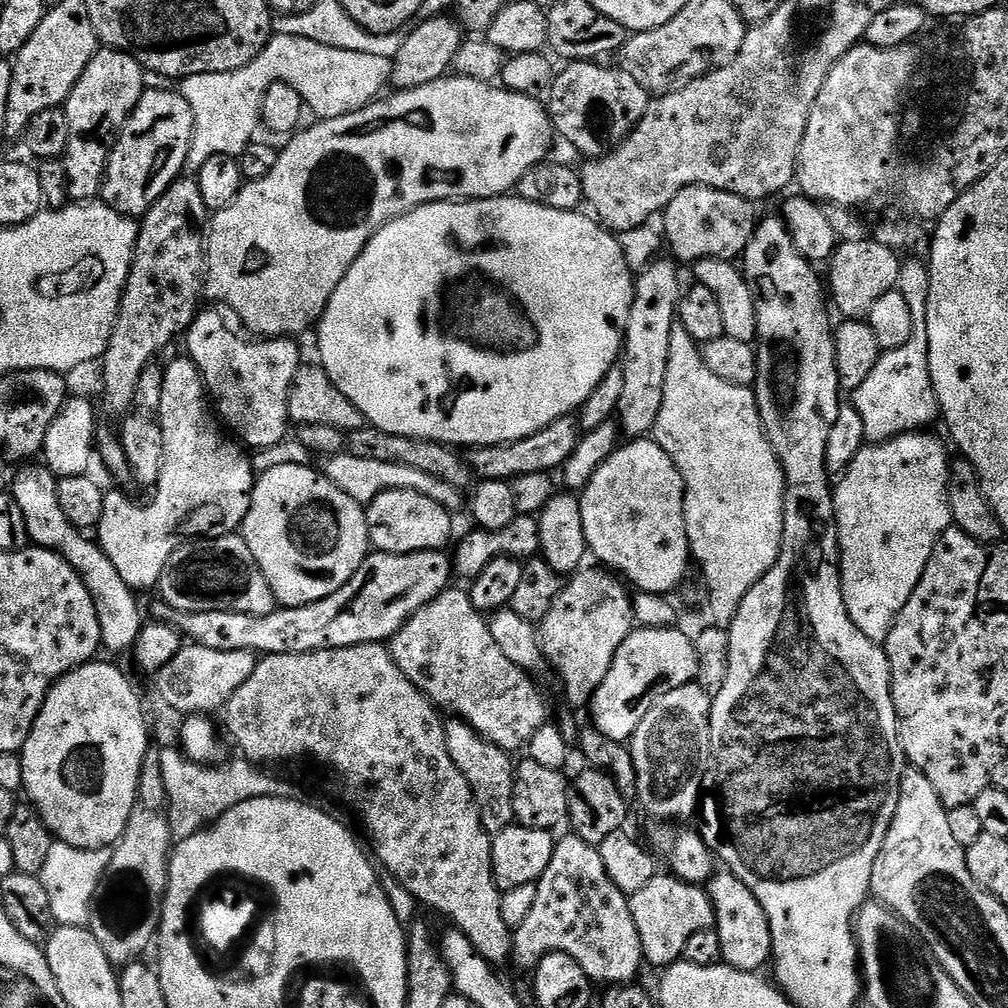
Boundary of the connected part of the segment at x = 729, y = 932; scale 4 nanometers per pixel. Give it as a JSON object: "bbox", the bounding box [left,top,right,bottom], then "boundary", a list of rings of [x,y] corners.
{"bbox":[706,870,772,972],"boundary":[[[720,870],[707,881],[706,891],[712,899],[714,914],[716,915],[715,929],[719,940],[722,941],[722,961],[732,968],[737,968],[743,972],[761,971],[760,967],[767,965],[772,958],[772,935],[770,934],[770,922],[754,894],[746,886],[746,882],[738,879],[733,872]]]}

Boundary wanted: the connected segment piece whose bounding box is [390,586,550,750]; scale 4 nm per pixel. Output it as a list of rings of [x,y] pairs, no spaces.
[[[449,586],[438,598],[431,600],[426,606],[419,608],[411,616],[400,631],[390,641],[392,657],[406,678],[418,686],[422,694],[432,699],[432,703],[445,713],[465,720],[480,736],[486,737],[491,744],[499,748],[513,750],[523,749],[544,724],[549,723],[548,700],[540,693],[533,677],[523,668],[514,666],[506,654],[502,654],[502,646],[494,642],[488,629],[488,620],[472,604],[472,597],[457,586]]]

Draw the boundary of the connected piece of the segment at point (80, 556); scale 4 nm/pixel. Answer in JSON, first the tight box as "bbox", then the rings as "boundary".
{"bbox":[10,462,146,653],"boundary":[[[32,462],[21,468],[24,469],[17,476],[11,477],[10,491],[18,506],[22,506],[29,541],[37,548],[51,548],[80,575],[86,590],[90,590],[94,606],[98,610],[103,647],[107,651],[109,648],[112,652],[131,653],[138,634],[146,623],[145,617],[140,617],[140,604],[136,601],[131,586],[128,585],[131,583],[122,574],[118,574],[114,562],[110,562],[110,558],[100,549],[99,543],[93,537],[92,540],[88,537],[91,535],[73,526],[70,518],[62,514],[62,502],[58,502],[60,480],[49,470],[48,465],[43,462]]]}

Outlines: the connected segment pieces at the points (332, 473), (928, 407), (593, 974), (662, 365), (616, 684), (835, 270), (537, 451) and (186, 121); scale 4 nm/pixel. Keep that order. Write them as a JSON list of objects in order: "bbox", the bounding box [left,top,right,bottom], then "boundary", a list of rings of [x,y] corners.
[{"bbox":[322,450,466,513],"boundary":[[[347,450],[340,453],[339,456],[329,456],[323,461],[322,471],[338,490],[345,494],[350,494],[354,502],[362,505],[370,505],[378,494],[386,490],[414,490],[414,494],[426,494],[426,498],[438,502],[438,506],[448,509],[449,512],[459,513],[460,507],[465,507],[466,496],[461,489],[450,486],[442,478],[434,474],[426,474],[426,470],[417,470],[414,466],[398,466],[398,462],[378,462],[378,458],[358,458]]]},{"bbox":[850,315,940,444],"boundary":[[[917,315],[910,342],[906,342],[906,346],[898,346],[898,350],[884,352],[878,358],[878,366],[874,366],[870,378],[866,378],[866,382],[851,393],[850,403],[856,407],[858,414],[862,414],[868,444],[882,444],[895,436],[927,429],[927,424],[934,423],[940,416],[934,382],[930,382],[927,321],[927,315]]]},{"bbox":[514,834,645,986],"boundary":[[[569,834],[560,836],[556,849],[550,858],[550,866],[540,875],[536,884],[538,898],[530,910],[526,922],[514,929],[514,960],[528,970],[535,969],[536,961],[551,952],[570,954],[582,970],[591,978],[593,985],[615,986],[633,983],[639,977],[642,965],[645,963],[642,942],[638,938],[638,926],[634,926],[634,918],[630,914],[628,897],[614,886],[610,874],[606,874],[606,866],[602,866],[599,847],[588,844],[581,836]]]},{"bbox":[616,258,682,438],"boundary":[[[657,258],[635,277],[634,302],[630,322],[624,331],[624,351],[618,361],[622,370],[622,398],[616,407],[621,433],[628,438],[644,438],[655,429],[662,394],[666,390],[666,362],[670,358],[670,338],[678,324],[682,287],[677,261]]]},{"bbox":[590,627,698,741],"boundary":[[[637,627],[626,642],[618,646],[618,654],[614,654],[614,662],[606,678],[602,678],[602,686],[598,686],[590,701],[595,731],[605,741],[631,741],[638,726],[642,726],[642,718],[650,714],[662,697],[670,694],[670,690],[678,690],[678,686],[695,681],[698,670],[696,645],[691,635],[680,631],[679,627]]]},{"bbox":[826,238,901,320],"boundary":[[[871,238],[846,240],[836,245],[836,252],[827,265],[826,284],[835,311],[845,320],[867,320],[878,298],[897,291],[901,257],[890,246]]]},{"bbox":[466,416,582,481],"boundary":[[[563,416],[553,422],[549,428],[530,434],[521,440],[509,444],[491,444],[481,448],[469,447],[466,452],[468,465],[480,480],[512,481],[522,474],[549,474],[563,469],[564,464],[574,454],[582,435],[582,429],[572,416]]]},{"bbox":[100,90,193,218],"boundary":[[[146,90],[111,145],[104,171],[104,185],[100,188],[103,203],[109,204],[123,216],[143,218],[154,202],[166,194],[168,187],[181,179],[193,134],[192,107],[179,91]]]}]

